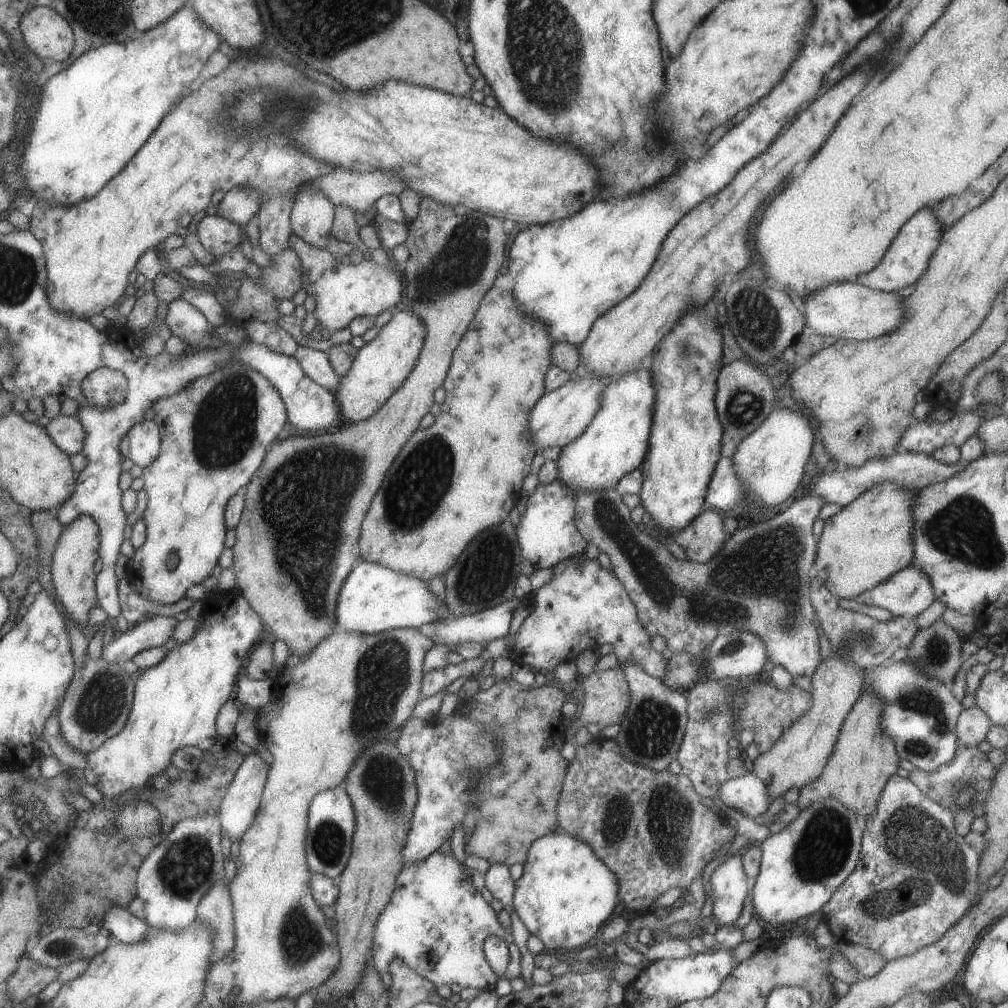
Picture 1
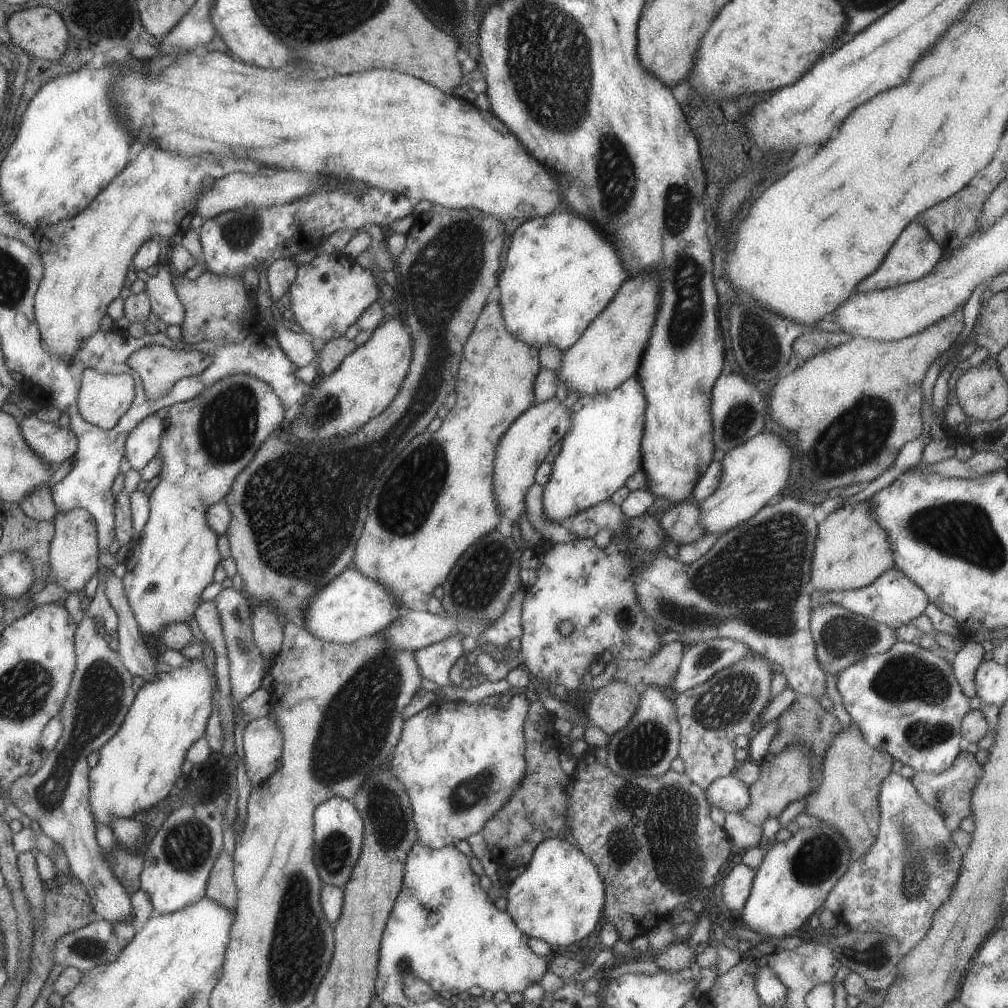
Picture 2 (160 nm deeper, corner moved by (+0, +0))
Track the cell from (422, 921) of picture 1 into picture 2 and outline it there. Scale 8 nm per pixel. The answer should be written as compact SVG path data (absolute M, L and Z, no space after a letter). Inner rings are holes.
M416 842L409 850L403 866L404 872L401 888L399 894L397 894L397 897L395 898L395 903L391 908L391 912L389 912L389 918L387 918L385 927L383 928L380 941L380 950L378 953L374 981L374 995L378 996L379 1002L385 1003L386 1006L411 1006L412 1003L404 997L403 990L400 987L399 970L403 970L403 968L407 968L415 978L422 979L423 982L429 984L429 987L433 992L439 993L441 991L457 989L457 991L461 993L462 991L467 991L467 989L476 986L482 991L488 990L491 993L502 990L507 995L513 992L519 992L519 994L522 994L527 986L539 983L542 975L547 971L547 958L533 954L527 945L528 937L520 933L515 927L513 920L511 920L511 916L509 916L506 911L501 912L501 910L495 908L494 904L487 897L487 894L483 891L483 888L479 886L479 877L473 874L468 861L469 859L461 854L455 845L447 845L439 849L431 849Z

